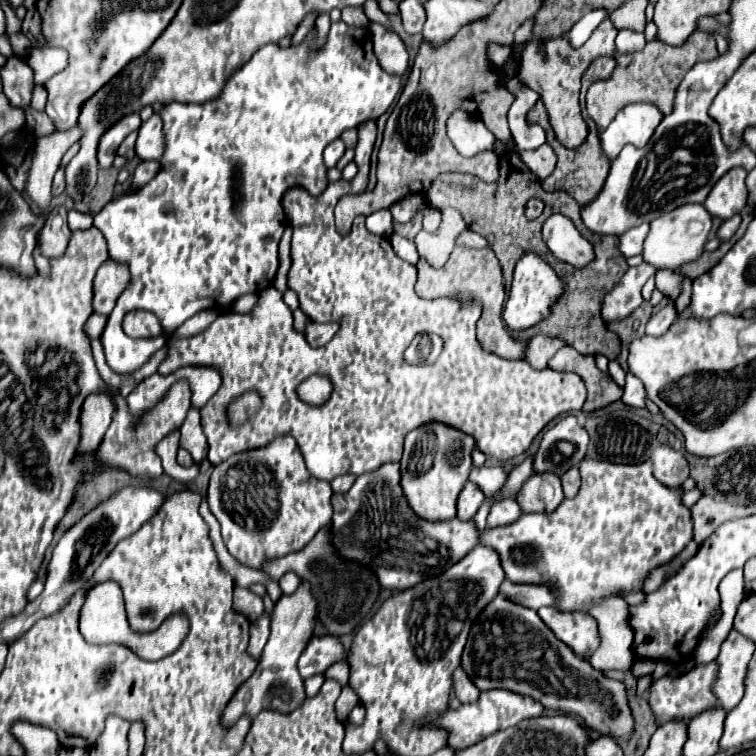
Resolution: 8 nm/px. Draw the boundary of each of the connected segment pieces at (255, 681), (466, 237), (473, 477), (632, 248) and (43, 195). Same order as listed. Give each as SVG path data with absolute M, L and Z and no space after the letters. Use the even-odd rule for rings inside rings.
M302 581L291 596L282 595L275 604L274 611L270 613L270 639L264 647L260 663L258 663L254 675L250 677L250 681L246 681L246 685L242 685L236 691L236 695L232 697L232 701L228 703L228 707L224 711L226 723L234 723L242 715L256 717L264 709L294 711L296 707L302 705L306 695L304 695L304 681L300 679L296 663L298 663L298 657L302 655L302 651L306 649L310 637L314 635L316 617L318 617L316 597L306 581Z
M466 229L466 231L456 239L456 245L466 245L466 247L478 247L478 249L482 249L482 247L488 245L488 241L486 241L482 235Z
M494 465L494 467L474 467L470 471L470 481L476 483L482 493L486 495L486 499L494 497L500 493L500 489L504 487L508 477L508 471L504 469L504 465Z
M642 223L638 227L628 229L628 233L620 235L620 253L624 257L632 257L632 255L640 255L642 253L642 243L648 235L648 223Z
M74 125L72 129L58 131L48 137L38 137L34 143L34 159L32 169L26 181L26 193L32 201L36 201L40 207L46 207L52 199L50 187L52 177L56 169L60 167L62 155L68 151L68 147L82 139L80 125Z

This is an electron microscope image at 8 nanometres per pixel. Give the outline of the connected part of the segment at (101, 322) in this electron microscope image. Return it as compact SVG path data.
M94 313L94 315L88 319L88 323L86 323L86 333L88 333L90 339L98 339L98 337L100 337L100 333L104 331L106 319L108 319L106 315L98 315L98 313Z

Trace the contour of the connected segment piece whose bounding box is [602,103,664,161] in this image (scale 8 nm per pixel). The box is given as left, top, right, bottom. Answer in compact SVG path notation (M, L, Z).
M632 103L620 109L608 129L602 133L602 149L612 161L624 145L644 147L662 121L662 113L652 103Z

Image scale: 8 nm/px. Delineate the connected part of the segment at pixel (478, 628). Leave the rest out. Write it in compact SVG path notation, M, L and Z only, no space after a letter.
M502 593L476 617L462 653L462 669L480 691L508 689L540 701L548 711L580 715L588 729L602 735L632 735L634 719L628 709L624 683L596 671L572 653L568 645L558 641L534 609L516 605Z

